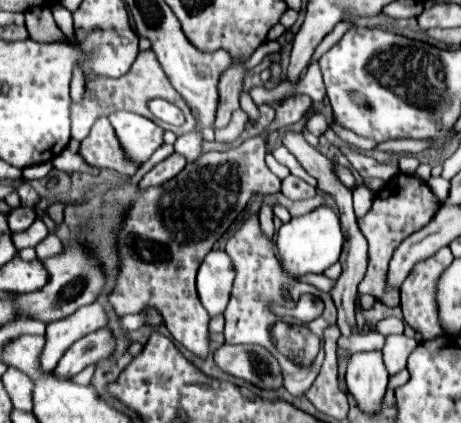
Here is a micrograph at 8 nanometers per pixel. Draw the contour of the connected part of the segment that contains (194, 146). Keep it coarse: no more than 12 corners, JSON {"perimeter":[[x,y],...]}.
{"perimeter":[[202,130],[178,136],[174,148],[186,160],[202,154]]}

